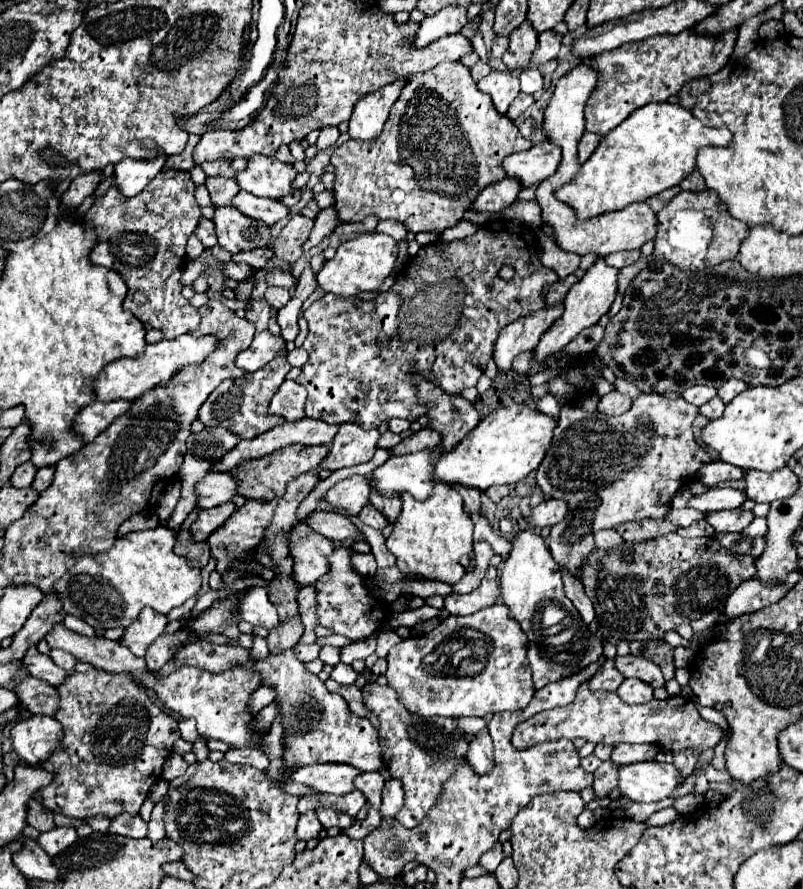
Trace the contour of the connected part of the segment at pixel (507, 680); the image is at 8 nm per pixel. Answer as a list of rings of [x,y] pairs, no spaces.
[[[494,604],[470,616],[448,616],[434,630],[412,636],[396,644],[388,652],[388,686],[392,686],[400,702],[408,712],[418,716],[448,716],[448,718],[464,718],[464,716],[486,716],[504,710],[522,710],[528,706],[534,694],[532,670],[526,658],[528,638],[524,638],[524,630],[516,626],[516,620],[508,614],[504,604]]]

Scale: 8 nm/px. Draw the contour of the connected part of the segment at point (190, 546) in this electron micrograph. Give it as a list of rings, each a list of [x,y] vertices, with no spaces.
[[[196,508],[192,514],[188,514],[188,518],[184,520],[184,526],[178,532],[178,544],[176,544],[174,550],[176,550],[176,554],[186,556],[192,562],[192,566],[200,566],[202,568],[202,566],[206,566],[206,562],[210,558],[208,544],[192,542],[192,534],[190,534],[190,526],[192,526],[192,522],[196,522],[198,514],[200,514],[200,508]]]

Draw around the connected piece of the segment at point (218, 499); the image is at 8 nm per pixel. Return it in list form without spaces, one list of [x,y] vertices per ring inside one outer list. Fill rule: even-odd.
[[[210,472],[196,484],[198,492],[198,506],[200,508],[214,508],[238,494],[240,480],[230,472]]]

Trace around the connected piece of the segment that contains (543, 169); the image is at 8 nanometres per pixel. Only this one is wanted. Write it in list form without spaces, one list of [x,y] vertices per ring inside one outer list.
[[[552,142],[532,146],[528,152],[510,154],[504,158],[504,170],[508,178],[518,178],[524,188],[540,184],[552,176],[560,164],[560,148]]]

